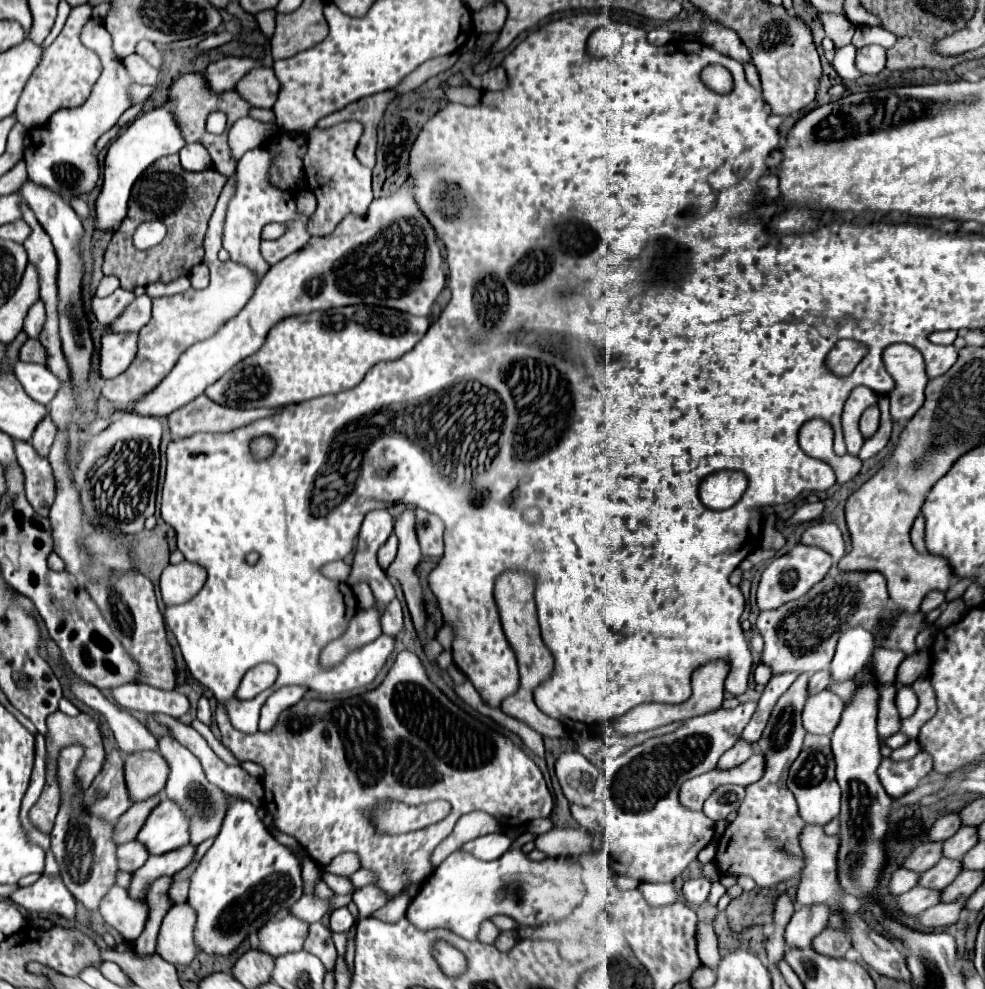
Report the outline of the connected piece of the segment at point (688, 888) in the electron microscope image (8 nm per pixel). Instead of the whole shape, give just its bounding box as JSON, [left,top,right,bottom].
[682,878,710,906]

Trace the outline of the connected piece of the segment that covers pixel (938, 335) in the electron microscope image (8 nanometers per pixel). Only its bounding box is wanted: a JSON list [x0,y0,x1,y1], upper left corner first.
[930,330,956,344]

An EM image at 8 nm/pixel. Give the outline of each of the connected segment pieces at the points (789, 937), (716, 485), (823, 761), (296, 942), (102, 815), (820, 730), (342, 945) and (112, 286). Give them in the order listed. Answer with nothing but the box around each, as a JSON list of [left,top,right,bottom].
[[784,906,828,948],[700,470,748,510],[788,746,840,824],[258,916,308,958],[84,750,132,820],[802,690,844,736],[332,925,356,956],[96,276,120,298]]

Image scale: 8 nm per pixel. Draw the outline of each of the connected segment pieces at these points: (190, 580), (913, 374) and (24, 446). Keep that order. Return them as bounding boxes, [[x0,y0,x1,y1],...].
[[160,564,206,606],[882,342,928,420],[14,440,54,516]]

